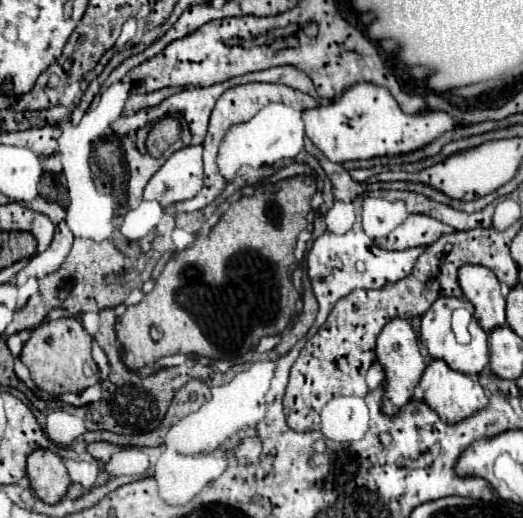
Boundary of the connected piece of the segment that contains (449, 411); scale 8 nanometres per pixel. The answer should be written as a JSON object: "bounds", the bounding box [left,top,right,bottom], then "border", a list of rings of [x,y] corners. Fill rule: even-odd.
{"bounds":[420,359,488,423],"border":[[[440,359],[430,361],[430,365],[426,367],[426,371],[420,379],[420,389],[424,391],[426,405],[432,407],[432,411],[436,411],[440,415],[440,419],[444,419],[446,423],[460,423],[460,421],[472,417],[476,411],[480,411],[488,405],[488,397],[484,395],[484,389],[482,389],[476,375],[470,377],[470,375],[452,371]]]}

